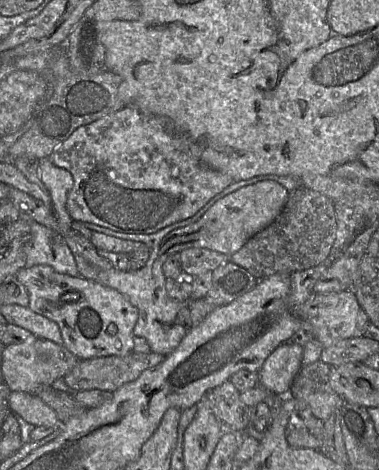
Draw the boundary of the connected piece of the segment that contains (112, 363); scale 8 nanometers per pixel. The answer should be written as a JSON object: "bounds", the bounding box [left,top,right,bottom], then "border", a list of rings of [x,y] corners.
{"bounds":[63,352,166,392],"border":[[[131,352],[125,356],[103,356],[79,360],[63,379],[74,391],[99,389],[114,392],[123,384],[137,379],[146,369],[153,368],[160,364],[165,357],[166,356],[154,352]]]}

